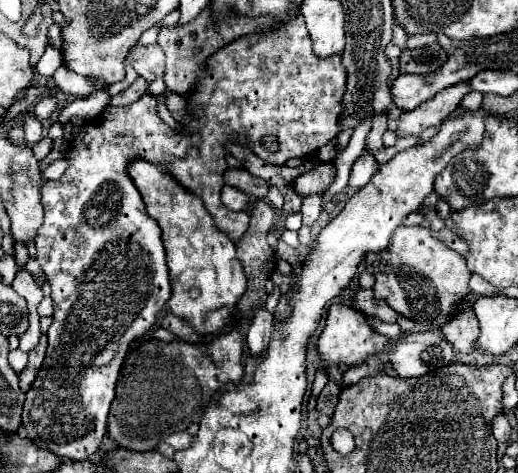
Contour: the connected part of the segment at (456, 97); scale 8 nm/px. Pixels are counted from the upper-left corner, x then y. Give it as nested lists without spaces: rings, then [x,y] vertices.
[[[462,81],[462,83],[452,85],[452,87],[446,87],[442,93],[438,93],[430,101],[422,103],[420,107],[402,113],[398,119],[396,135],[398,137],[418,135],[420,131],[424,131],[428,127],[440,125],[442,119],[460,105],[460,101],[466,93],[470,93],[470,85],[466,81]]]

